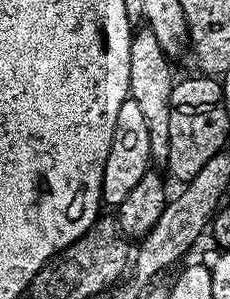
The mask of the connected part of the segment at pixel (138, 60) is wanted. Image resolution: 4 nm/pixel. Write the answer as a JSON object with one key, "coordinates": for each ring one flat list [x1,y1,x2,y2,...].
{"coordinates":[[143,26,132,35,129,46,129,99,137,102,141,115,145,117,145,127,149,130,151,159,165,162,169,158,169,98,177,83,177,76,171,73,172,61,167,51,157,42,157,34]]}

